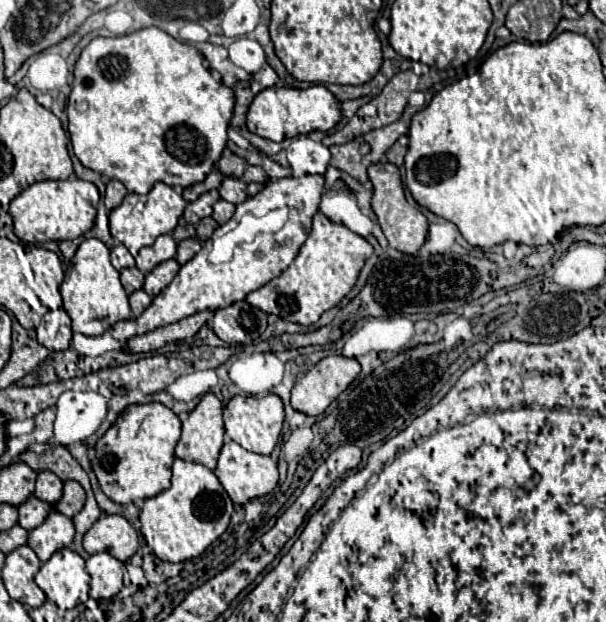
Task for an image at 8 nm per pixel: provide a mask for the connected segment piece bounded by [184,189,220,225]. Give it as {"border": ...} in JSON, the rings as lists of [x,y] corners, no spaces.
{"border":[[[212,189],[212,191],[206,191],[204,195],[200,195],[200,199],[188,203],[188,207],[186,207],[186,211],[184,211],[186,223],[196,225],[200,219],[212,215],[212,205],[214,205],[218,199],[220,199],[220,193],[218,193],[216,189]]]}

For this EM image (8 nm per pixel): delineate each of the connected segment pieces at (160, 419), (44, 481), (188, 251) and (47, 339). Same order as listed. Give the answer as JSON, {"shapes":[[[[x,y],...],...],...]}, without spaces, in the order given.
{"shapes":[[[[154,401],[142,405],[128,405],[94,447],[96,459],[92,459],[92,471],[104,495],[114,503],[142,505],[144,499],[168,489],[174,447],[178,439],[180,419],[172,409]]],[[[40,471],[38,479],[36,479],[36,491],[34,495],[50,505],[54,505],[60,497],[62,497],[62,481],[52,475],[52,471]]],[[[184,239],[184,241],[180,241],[178,243],[178,253],[176,253],[176,261],[180,263],[180,265],[184,265],[186,261],[190,261],[198,251],[202,249],[202,243],[200,243],[200,239]]],[[[64,309],[48,311],[40,325],[36,327],[38,341],[50,349],[50,351],[66,351],[70,347],[72,339],[72,327],[70,327],[70,317]]]]}

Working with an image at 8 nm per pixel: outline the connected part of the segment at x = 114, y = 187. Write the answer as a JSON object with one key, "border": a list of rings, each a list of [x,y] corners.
{"border":[[[116,179],[108,181],[106,193],[104,193],[104,205],[112,211],[114,207],[118,207],[118,205],[122,203],[122,199],[124,199],[126,193],[128,193],[128,191],[126,191],[126,187],[124,187],[120,181],[116,181]]]}

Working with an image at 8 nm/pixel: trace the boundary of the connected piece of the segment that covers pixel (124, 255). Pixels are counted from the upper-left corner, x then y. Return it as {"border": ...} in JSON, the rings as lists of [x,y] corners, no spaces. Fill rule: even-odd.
{"border":[[[119,244],[111,249],[110,258],[112,265],[118,270],[136,265],[134,257],[130,254],[127,248]]]}

